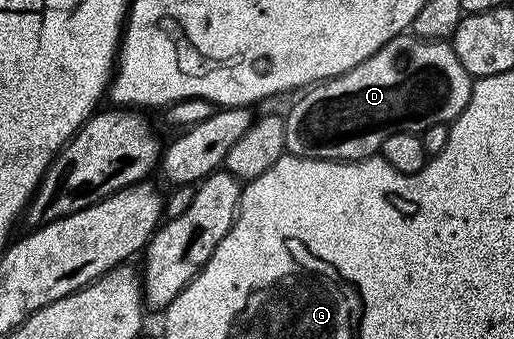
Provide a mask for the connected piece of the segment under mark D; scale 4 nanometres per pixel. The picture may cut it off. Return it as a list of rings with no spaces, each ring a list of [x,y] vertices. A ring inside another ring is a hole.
[[[415,35],[395,37],[387,41],[377,53],[370,55],[370,59],[358,63],[358,67],[346,71],[340,77],[329,77],[327,81],[322,81],[311,86],[307,92],[300,95],[305,95],[305,97],[298,98],[296,106],[289,113],[286,113],[284,117],[284,122],[286,123],[286,150],[293,157],[312,157],[315,161],[363,161],[366,157],[379,154],[382,143],[390,135],[394,135],[395,133],[423,134],[424,130],[435,125],[451,123],[466,107],[466,103],[472,94],[473,80],[466,71],[466,67],[462,67],[462,63],[458,63],[458,55],[448,41],[421,41]]]

